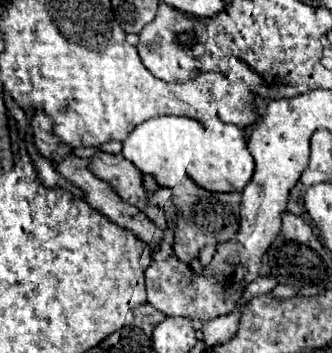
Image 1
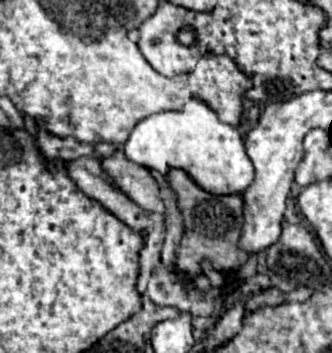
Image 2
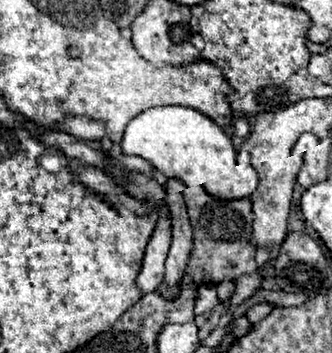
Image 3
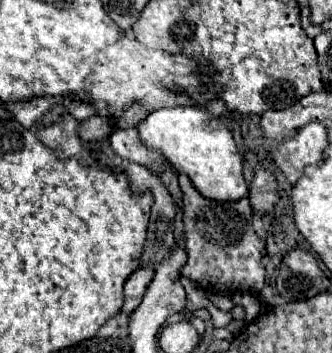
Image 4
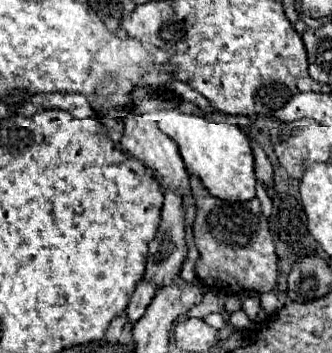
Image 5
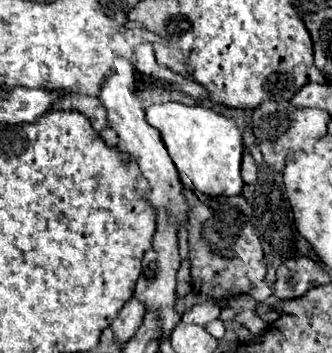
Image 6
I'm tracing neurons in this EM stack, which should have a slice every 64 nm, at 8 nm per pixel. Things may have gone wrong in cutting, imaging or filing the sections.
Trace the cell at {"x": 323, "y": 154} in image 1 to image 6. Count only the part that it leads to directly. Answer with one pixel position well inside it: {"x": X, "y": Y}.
{"x": 281, "y": 131}

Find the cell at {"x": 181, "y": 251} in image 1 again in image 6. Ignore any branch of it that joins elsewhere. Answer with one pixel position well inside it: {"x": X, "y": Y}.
{"x": 227, "y": 259}

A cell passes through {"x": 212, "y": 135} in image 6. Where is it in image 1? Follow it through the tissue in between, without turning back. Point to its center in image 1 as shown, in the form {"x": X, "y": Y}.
{"x": 180, "y": 155}

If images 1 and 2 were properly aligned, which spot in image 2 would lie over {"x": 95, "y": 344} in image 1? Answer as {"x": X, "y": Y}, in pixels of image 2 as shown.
{"x": 98, "y": 341}

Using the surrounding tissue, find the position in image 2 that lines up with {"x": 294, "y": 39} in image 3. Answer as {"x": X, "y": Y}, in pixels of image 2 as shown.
{"x": 301, "y": 30}

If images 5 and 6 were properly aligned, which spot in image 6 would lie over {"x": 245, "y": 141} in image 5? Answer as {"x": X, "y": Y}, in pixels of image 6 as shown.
{"x": 231, "y": 135}

